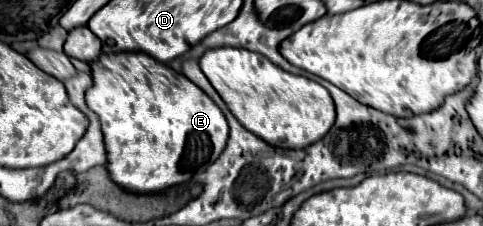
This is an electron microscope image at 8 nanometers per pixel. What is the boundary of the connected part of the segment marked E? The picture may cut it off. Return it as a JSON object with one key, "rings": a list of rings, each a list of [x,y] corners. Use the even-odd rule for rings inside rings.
{"rings":[[[114,53],[114,55],[100,55],[96,61],[90,63],[90,69],[92,69],[92,79],[94,79],[94,85],[86,91],[86,105],[98,115],[100,119],[100,127],[102,127],[102,133],[104,133],[104,147],[106,147],[106,169],[108,169],[108,175],[110,179],[120,185],[122,189],[126,191],[132,191],[132,193],[158,193],[158,191],[164,191],[168,187],[174,187],[174,185],[180,185],[180,183],[188,183],[196,173],[202,173],[208,165],[212,165],[218,155],[222,153],[222,149],[226,147],[226,141],[228,141],[228,125],[226,125],[226,119],[222,115],[222,111],[218,109],[218,105],[200,89],[196,87],[192,81],[188,81],[182,73],[176,73],[174,69],[170,69],[168,65],[164,63],[158,63],[156,59],[148,57],[146,53]]]}

